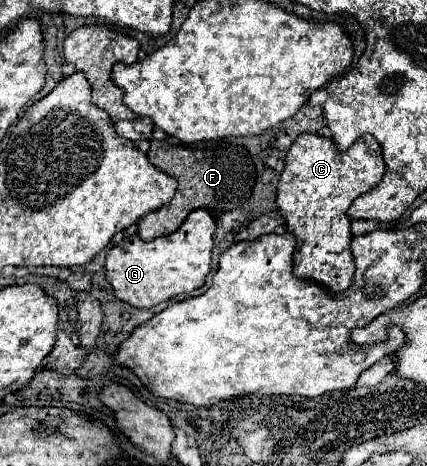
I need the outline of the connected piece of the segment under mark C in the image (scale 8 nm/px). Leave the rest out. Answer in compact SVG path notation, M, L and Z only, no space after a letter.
M302 133L292 143L288 157L286 157L286 167L280 175L276 203L286 219L288 231L296 235L296 251L294 251L294 275L296 277L316 281L334 293L346 291L350 287L356 267L354 267L354 259L350 251L352 233L350 233L350 217L346 211L358 195L370 191L376 183L380 183L382 175L384 175L382 149L372 135L360 137L346 151L338 151L332 139L326 139L314 133Z

